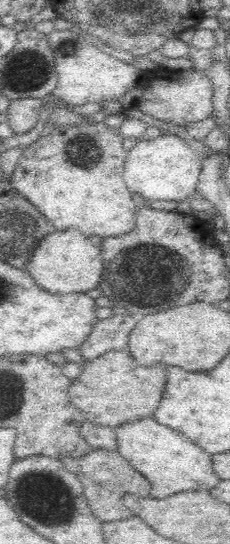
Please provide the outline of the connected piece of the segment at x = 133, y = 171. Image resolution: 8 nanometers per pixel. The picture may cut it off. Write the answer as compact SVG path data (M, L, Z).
M159 134L151 139L139 139L127 151L123 170L129 191L152 201L184 201L197 189L202 161L197 151L177 135Z

